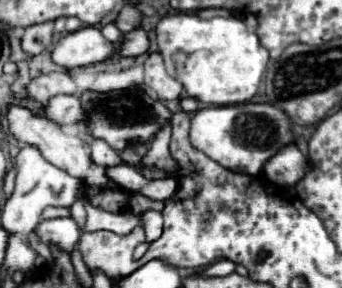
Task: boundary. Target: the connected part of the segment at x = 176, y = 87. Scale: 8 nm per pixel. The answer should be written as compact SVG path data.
M150 53L144 61L144 83L156 91L160 99L178 99L182 93L182 85L172 79L166 69L160 53Z

